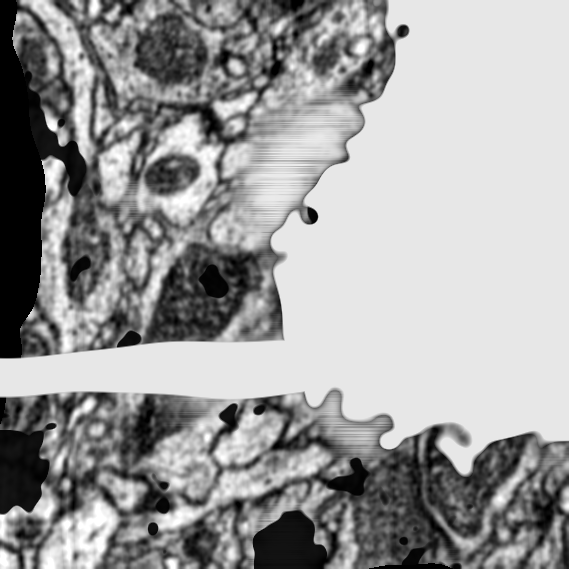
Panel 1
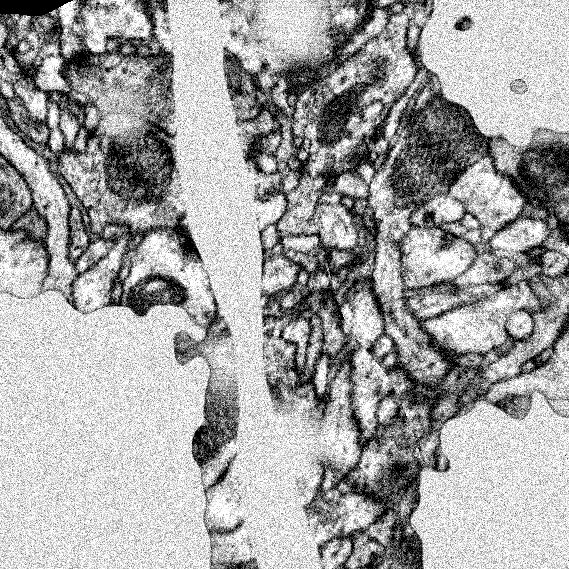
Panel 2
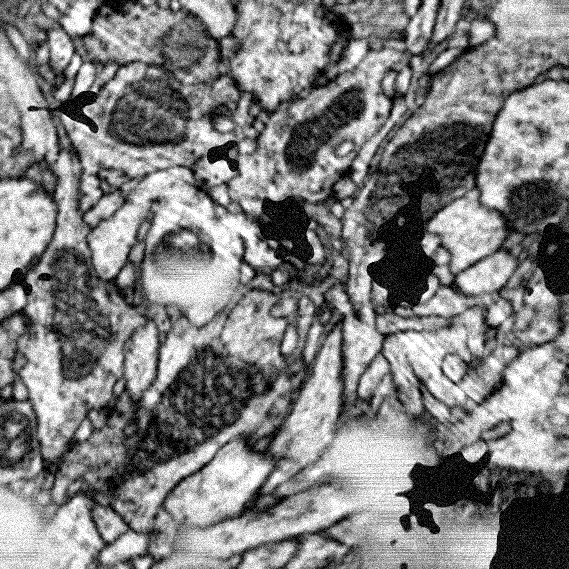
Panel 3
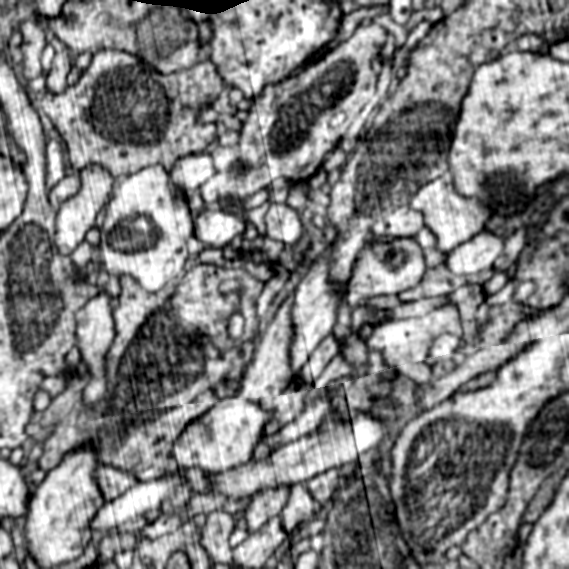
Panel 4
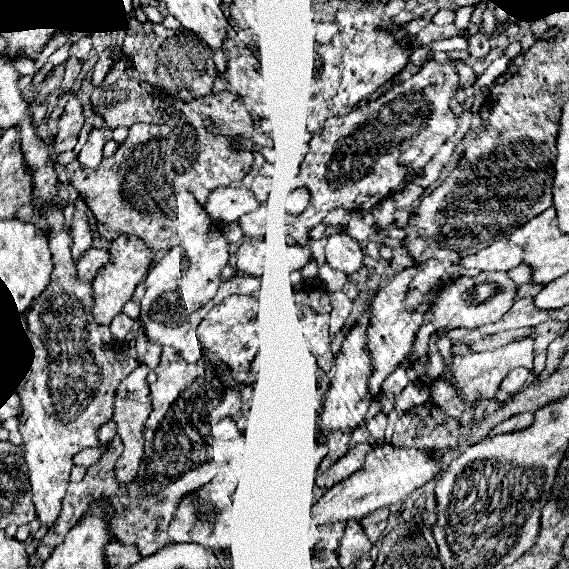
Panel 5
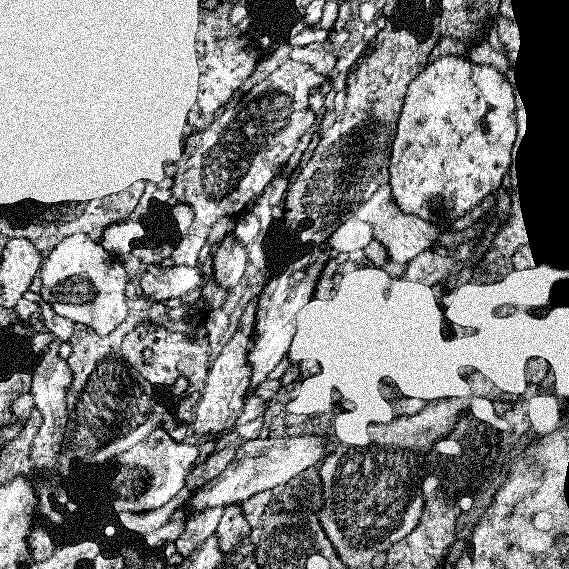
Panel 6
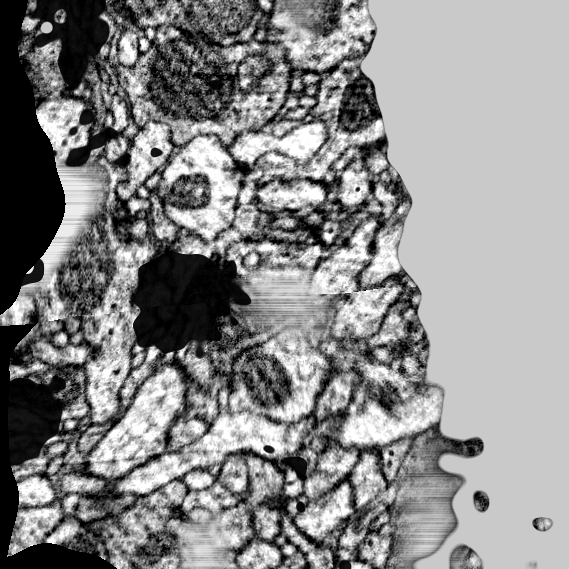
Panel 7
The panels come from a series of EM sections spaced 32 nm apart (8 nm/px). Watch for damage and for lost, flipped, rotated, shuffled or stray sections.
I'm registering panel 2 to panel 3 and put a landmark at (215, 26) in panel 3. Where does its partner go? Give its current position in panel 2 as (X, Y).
(247, 58)

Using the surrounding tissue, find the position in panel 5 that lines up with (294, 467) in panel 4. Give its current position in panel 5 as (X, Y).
(345, 507)

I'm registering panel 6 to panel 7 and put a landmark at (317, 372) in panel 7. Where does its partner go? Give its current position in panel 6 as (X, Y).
(187, 459)

